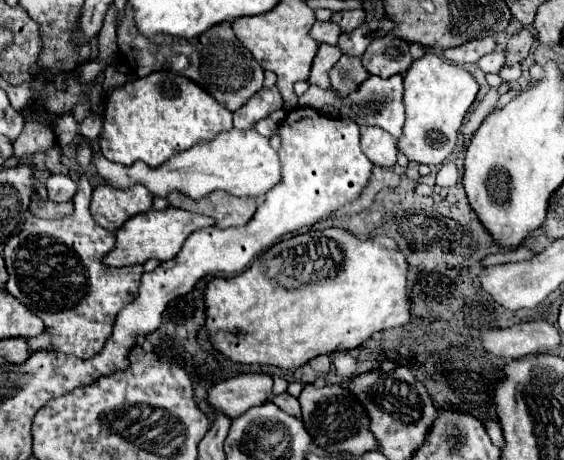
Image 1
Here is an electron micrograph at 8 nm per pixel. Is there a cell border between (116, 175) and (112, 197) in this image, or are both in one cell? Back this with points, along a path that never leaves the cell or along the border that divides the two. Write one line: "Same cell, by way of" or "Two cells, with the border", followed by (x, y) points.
Two cells, with the border (107, 183), (110, 183), (114, 188), (121, 189), (131, 188), (134, 184), (140, 183), (147, 186), (148, 190), (155, 196)

